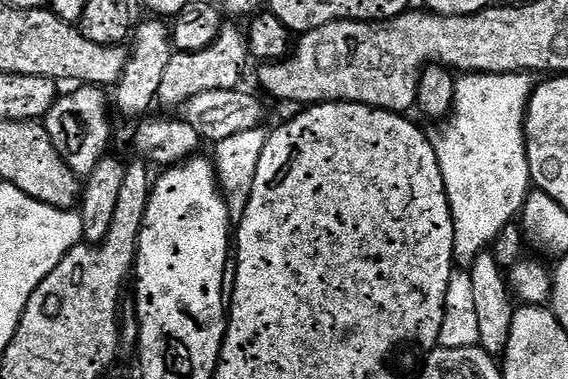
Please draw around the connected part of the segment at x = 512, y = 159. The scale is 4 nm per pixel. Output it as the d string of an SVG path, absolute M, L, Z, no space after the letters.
M471 72L462 75L455 86L453 110L440 125L441 133L432 137L453 215L453 263L458 268L448 283L443 326L440 327L438 340L440 347L471 348L478 345L479 321L471 276L467 270L472 268L475 258L479 258L479 254L492 245L499 230L514 223L531 191L529 159L525 149L525 111L529 108L534 87L534 77L528 72Z

